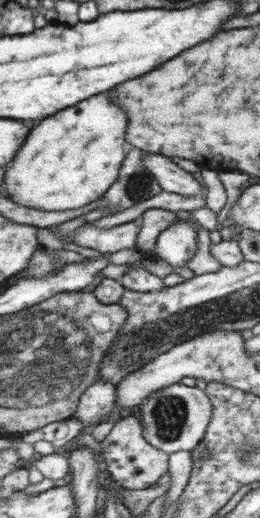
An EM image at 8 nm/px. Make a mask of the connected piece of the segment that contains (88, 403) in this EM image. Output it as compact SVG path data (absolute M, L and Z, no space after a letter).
M98 379L97 383L91 385L80 397L75 418L88 430L87 425L93 426L95 423L100 423L98 419L109 413L113 403L114 387L111 383Z

